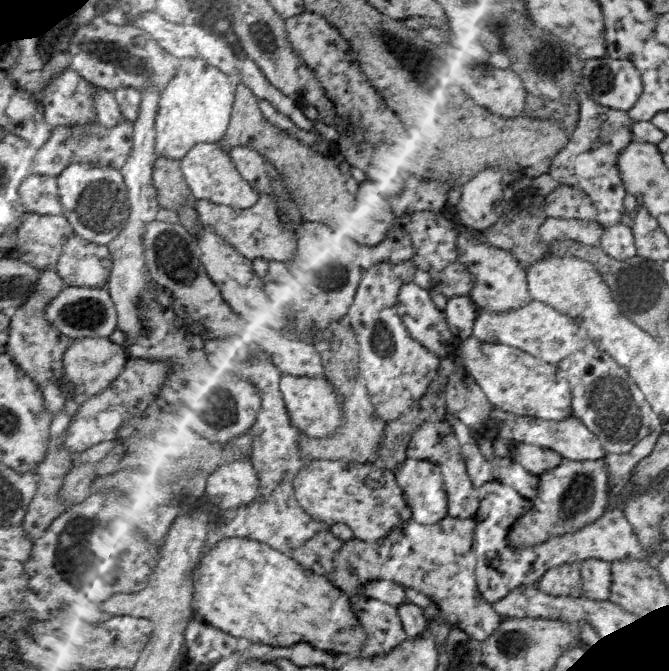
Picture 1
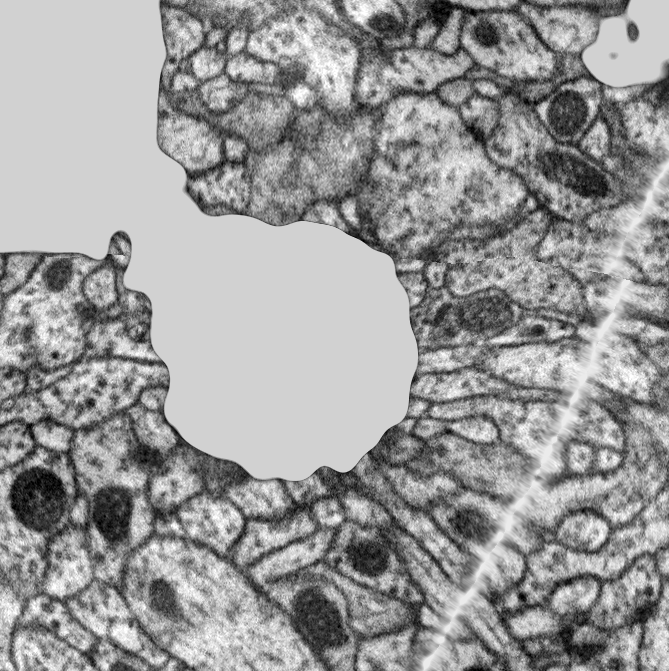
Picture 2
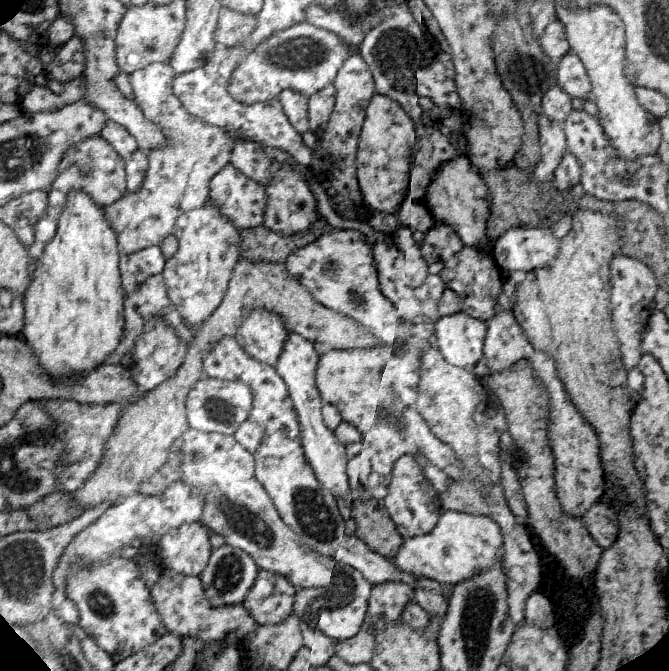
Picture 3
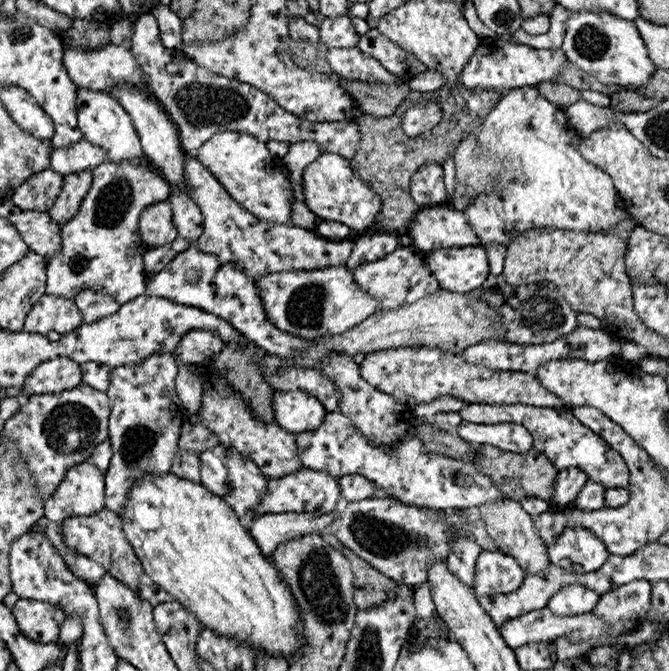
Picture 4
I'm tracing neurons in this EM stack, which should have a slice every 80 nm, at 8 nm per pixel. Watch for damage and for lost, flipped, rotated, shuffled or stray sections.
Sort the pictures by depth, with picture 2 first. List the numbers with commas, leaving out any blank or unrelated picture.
2, 4, 3, 1

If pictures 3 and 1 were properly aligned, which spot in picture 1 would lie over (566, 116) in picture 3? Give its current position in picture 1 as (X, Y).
(618, 235)

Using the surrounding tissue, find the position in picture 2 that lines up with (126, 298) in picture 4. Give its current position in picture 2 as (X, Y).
(80, 356)

